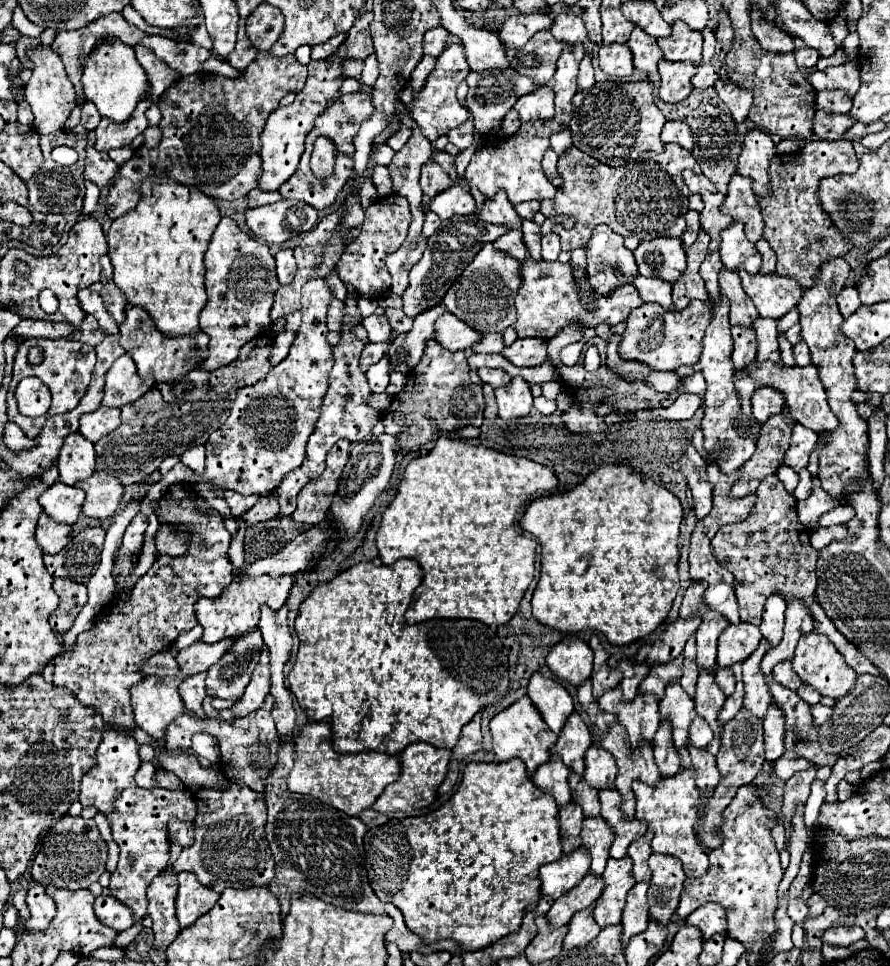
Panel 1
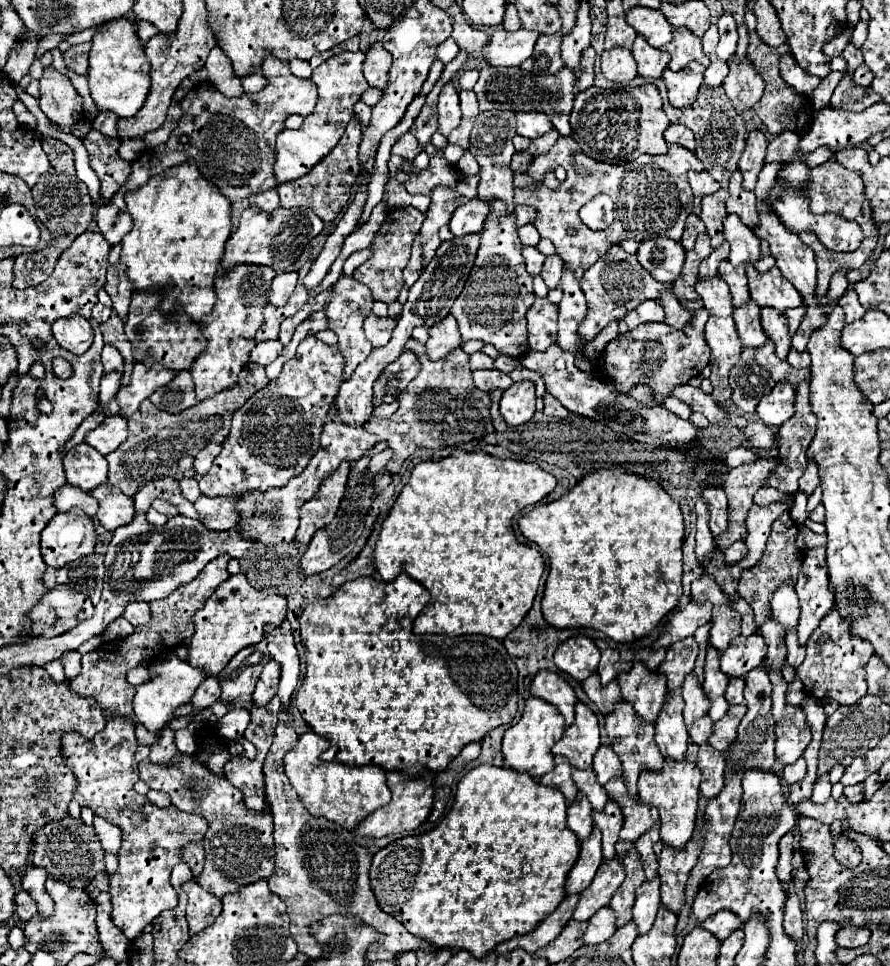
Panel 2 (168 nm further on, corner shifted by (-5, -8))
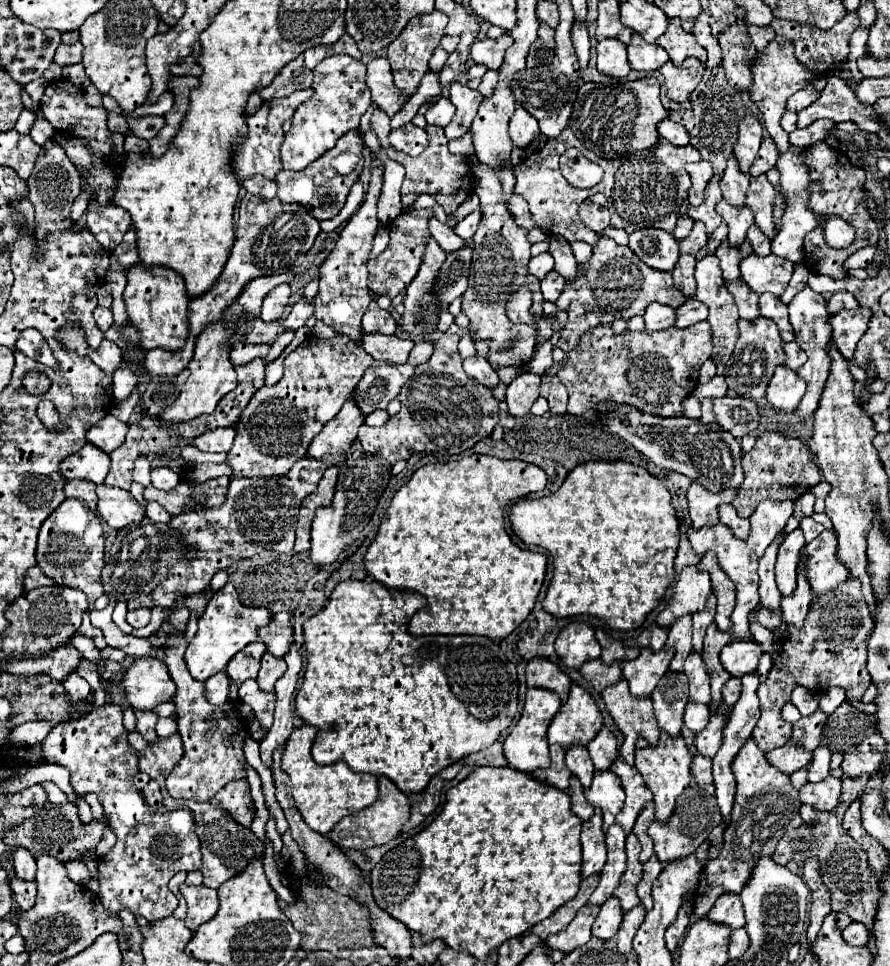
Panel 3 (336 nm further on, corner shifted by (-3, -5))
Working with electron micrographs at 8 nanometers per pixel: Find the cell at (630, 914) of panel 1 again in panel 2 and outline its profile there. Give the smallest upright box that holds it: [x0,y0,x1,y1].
[633,878,659,934]

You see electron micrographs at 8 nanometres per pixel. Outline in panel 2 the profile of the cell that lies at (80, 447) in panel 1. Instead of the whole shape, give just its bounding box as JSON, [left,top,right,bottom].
[63,442,107,490]

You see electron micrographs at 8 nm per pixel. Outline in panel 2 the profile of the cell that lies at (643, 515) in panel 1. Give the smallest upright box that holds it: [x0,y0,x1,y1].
[519,470,683,644]

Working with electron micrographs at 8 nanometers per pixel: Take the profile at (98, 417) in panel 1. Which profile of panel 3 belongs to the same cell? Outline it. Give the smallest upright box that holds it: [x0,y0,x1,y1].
[87,415,127,453]

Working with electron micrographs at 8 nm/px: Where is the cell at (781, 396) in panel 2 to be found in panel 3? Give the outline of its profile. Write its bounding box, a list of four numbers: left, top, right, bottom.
[767,367,805,411]

